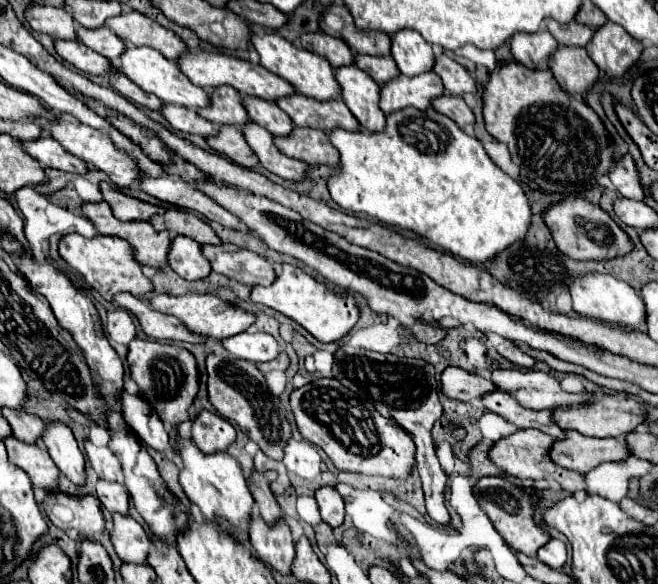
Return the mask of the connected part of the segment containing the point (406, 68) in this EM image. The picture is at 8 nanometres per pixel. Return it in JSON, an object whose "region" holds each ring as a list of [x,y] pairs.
{"region":[[[412,29],[392,33],[392,49],[390,55],[396,61],[396,67],[404,75],[420,75],[432,69],[434,53],[432,45],[422,39],[420,33]]]}

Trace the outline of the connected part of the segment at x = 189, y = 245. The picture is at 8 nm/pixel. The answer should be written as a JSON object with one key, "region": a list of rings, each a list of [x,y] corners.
{"region":[[[178,235],[168,253],[170,267],[186,281],[200,281],[210,275],[210,261],[202,255],[202,245],[194,239]]]}

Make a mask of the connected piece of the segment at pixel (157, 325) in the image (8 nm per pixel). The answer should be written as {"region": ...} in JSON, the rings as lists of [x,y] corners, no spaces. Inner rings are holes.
{"region":[[[120,293],[114,297],[112,301],[116,307],[122,307],[126,311],[130,311],[132,315],[136,315],[136,319],[142,325],[142,331],[154,339],[172,339],[172,341],[186,341],[186,343],[206,343],[208,337],[196,335],[192,333],[188,327],[184,327],[184,323],[180,323],[180,319],[172,317],[172,315],[164,315],[160,311],[150,309],[150,305],[146,305],[144,301],[136,299],[134,295],[128,293]]]}

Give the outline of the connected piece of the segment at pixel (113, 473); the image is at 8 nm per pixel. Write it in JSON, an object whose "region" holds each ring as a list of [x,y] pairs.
{"region":[[[86,439],[84,449],[86,449],[86,455],[100,479],[124,484],[122,465],[120,465],[118,457],[110,451],[110,447],[96,447],[96,445],[92,445],[90,439]]]}

